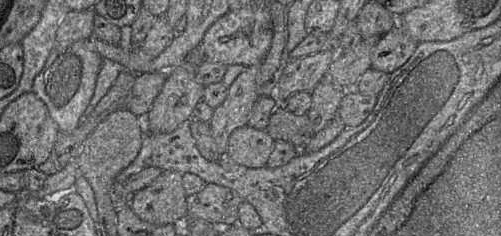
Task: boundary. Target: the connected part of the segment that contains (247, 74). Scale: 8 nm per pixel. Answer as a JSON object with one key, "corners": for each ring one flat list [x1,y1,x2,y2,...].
{"corners":[[260,64,245,67,227,88,224,102,213,109,208,123,220,154,225,154,230,134,247,125,253,106,260,98,256,86,259,69]]}

